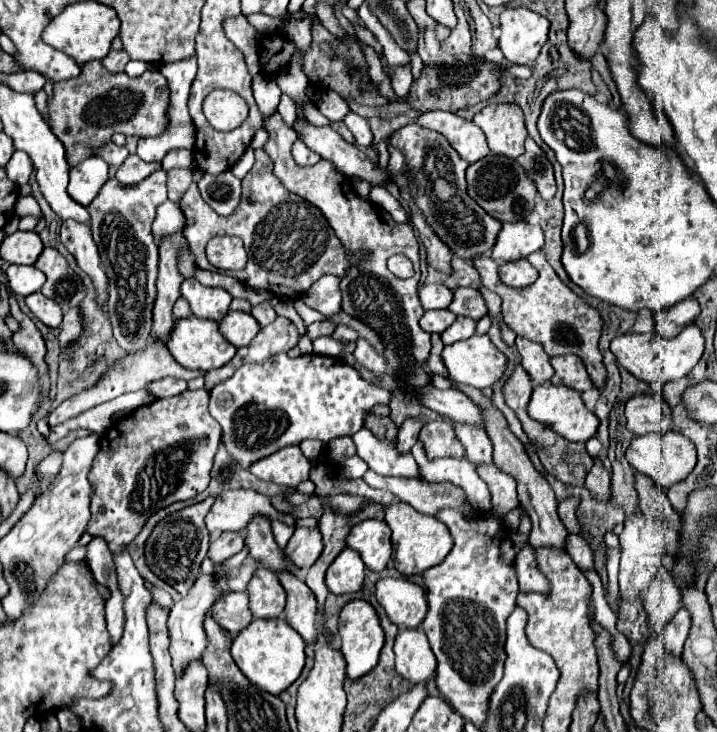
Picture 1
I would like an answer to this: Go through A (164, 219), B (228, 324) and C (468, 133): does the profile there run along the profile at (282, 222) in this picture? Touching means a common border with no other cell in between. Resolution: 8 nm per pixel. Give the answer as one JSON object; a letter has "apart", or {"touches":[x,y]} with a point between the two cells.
{"A":{"touches":[183,215]},"B":"apart","C":"apart"}

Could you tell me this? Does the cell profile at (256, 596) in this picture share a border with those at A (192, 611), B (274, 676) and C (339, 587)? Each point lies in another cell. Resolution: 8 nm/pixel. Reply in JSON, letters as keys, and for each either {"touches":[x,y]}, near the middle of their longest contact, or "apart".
{"A":"apart","B":{"touches":[268,618]},"C":"apart"}

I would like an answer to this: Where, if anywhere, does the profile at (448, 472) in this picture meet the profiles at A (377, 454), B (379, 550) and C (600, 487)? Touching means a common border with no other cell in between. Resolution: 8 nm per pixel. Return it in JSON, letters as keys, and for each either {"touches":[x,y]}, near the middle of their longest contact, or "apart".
{"A":{"touches":[417,463]},"B":"apart","C":"apart"}

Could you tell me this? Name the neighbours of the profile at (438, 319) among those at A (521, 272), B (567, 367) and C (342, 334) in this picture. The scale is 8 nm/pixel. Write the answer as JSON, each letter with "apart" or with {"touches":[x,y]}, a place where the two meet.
{"A":"apart","B":"apart","C":"apart"}

